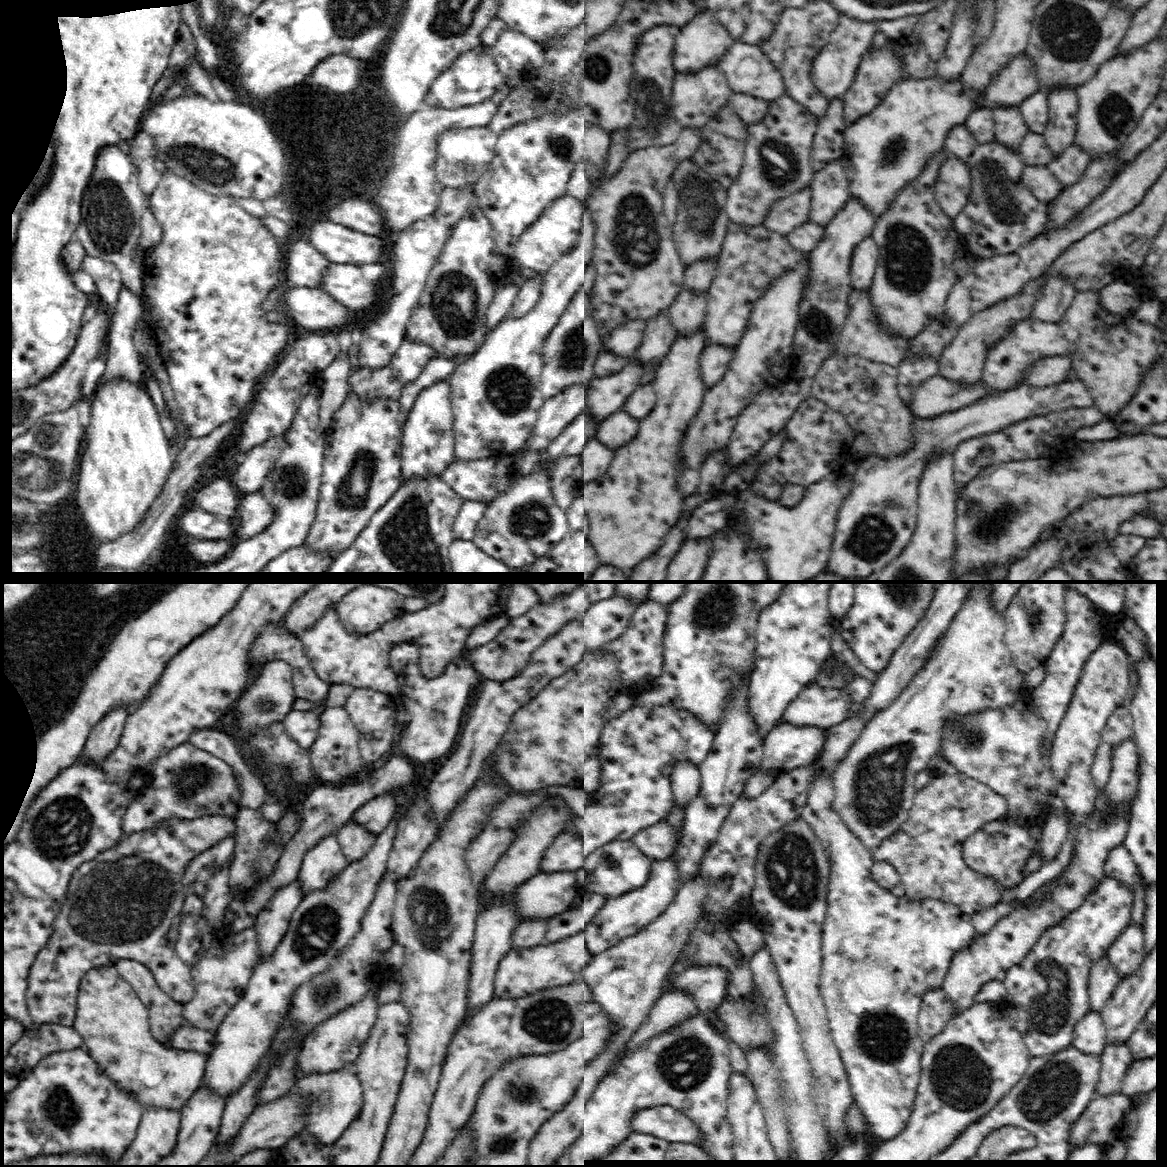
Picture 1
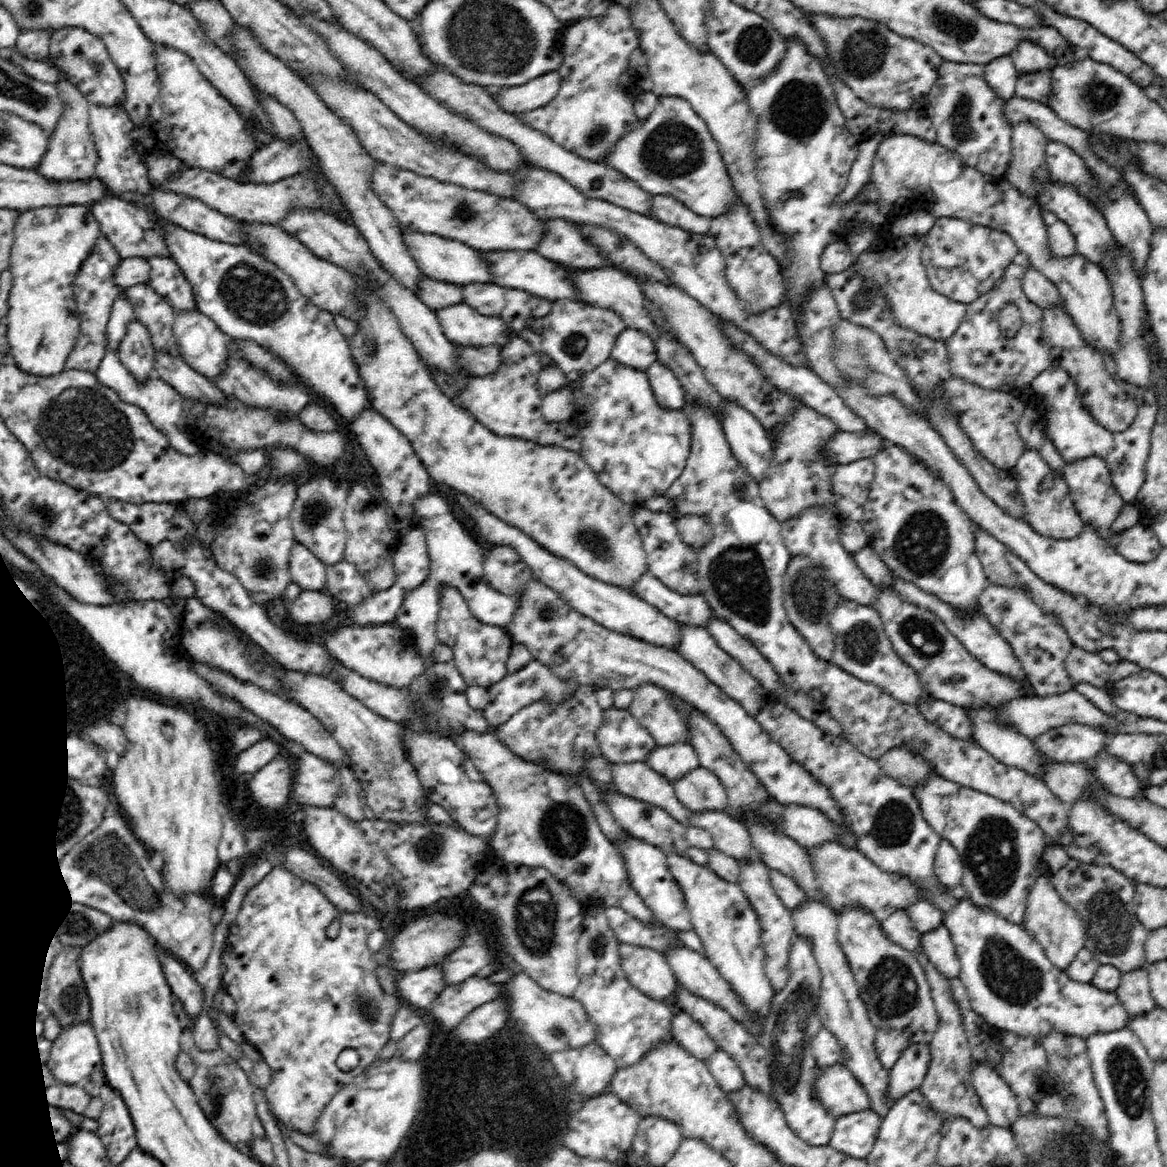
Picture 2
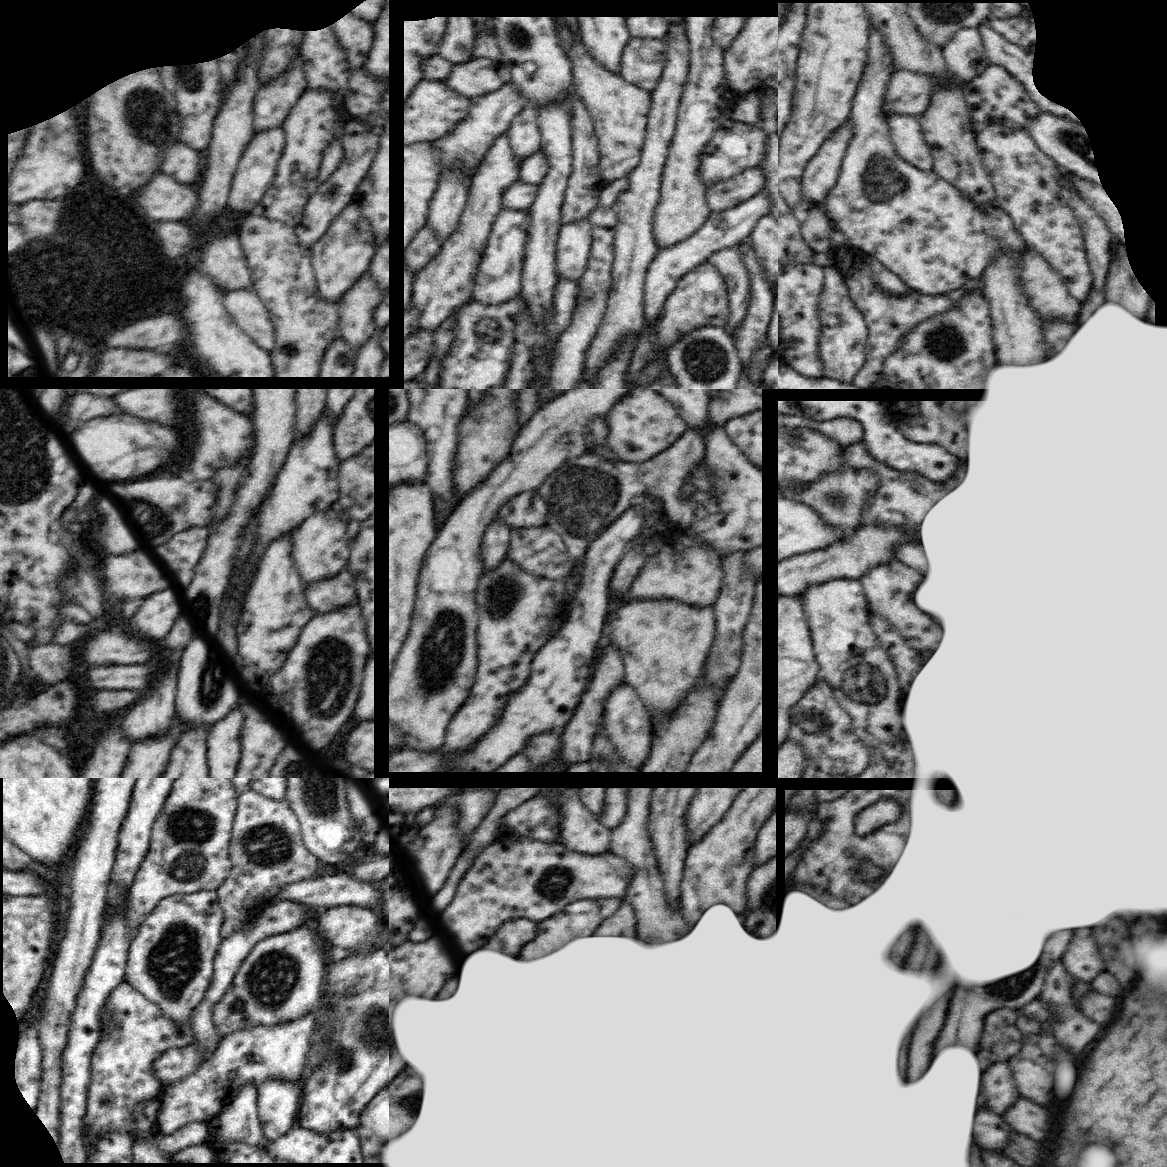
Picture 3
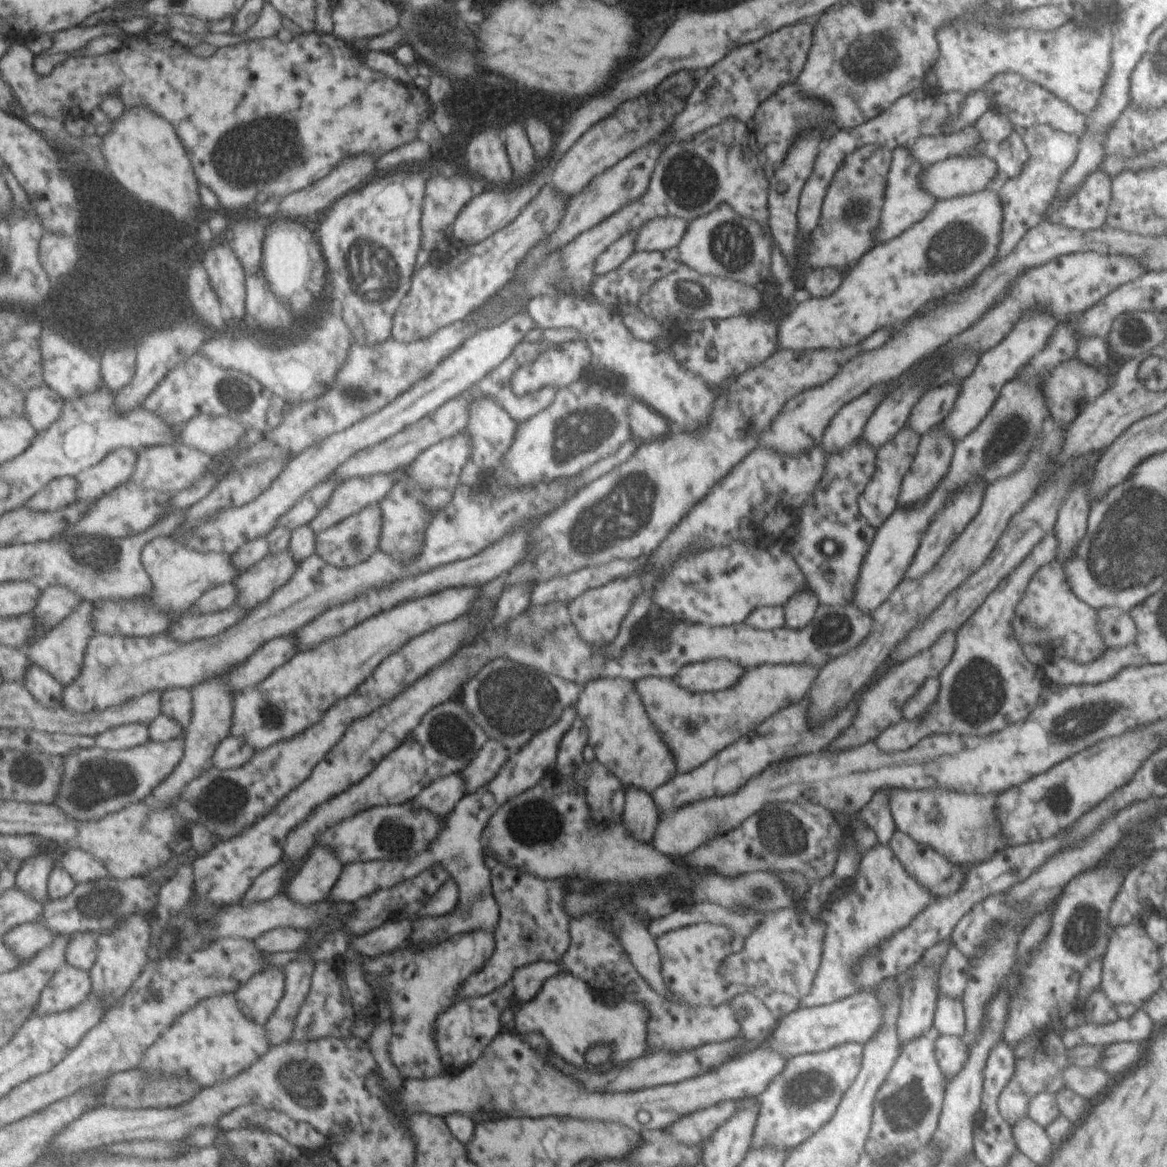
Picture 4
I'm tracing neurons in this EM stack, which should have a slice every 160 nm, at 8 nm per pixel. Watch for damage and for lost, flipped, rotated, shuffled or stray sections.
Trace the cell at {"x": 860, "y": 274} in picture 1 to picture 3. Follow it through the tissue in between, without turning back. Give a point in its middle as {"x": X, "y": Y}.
{"x": 575, "y": 242}

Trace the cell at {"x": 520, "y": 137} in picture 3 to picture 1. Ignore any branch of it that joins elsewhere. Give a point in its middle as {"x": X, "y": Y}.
{"x": 830, "y": 190}

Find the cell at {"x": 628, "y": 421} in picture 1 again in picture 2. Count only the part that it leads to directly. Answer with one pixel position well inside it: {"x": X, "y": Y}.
{"x": 672, "y": 762}

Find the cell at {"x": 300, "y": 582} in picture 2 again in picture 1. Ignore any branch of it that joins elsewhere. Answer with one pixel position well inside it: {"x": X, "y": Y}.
{"x": 303, "y": 725}

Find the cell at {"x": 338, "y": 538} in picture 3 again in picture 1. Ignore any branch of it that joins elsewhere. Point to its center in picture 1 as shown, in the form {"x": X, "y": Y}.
{"x": 593, "y": 460}

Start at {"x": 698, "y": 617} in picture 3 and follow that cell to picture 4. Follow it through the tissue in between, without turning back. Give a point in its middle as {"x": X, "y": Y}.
{"x": 694, "y": 726}

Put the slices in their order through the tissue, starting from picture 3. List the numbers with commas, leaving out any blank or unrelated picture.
3, 4, 2, 1

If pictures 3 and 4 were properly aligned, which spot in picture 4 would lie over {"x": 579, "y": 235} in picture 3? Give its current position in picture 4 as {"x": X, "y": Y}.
{"x": 235, "y": 763}

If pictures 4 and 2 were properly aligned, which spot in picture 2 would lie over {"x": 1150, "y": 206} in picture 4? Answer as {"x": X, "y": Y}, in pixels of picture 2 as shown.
{"x": 159, "y": 119}

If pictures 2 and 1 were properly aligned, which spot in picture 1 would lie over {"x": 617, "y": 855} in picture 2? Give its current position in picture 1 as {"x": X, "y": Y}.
{"x": 555, "y": 353}

